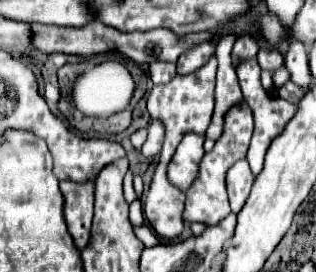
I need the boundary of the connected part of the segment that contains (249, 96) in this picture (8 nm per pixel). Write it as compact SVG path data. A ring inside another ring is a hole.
M243 59L243 61L235 67L235 71L237 71L237 77L239 77L241 91L243 91L243 101L251 107L253 119L255 119L255 131L253 131L253 139L250 141L246 159L253 175L259 175L261 169L263 169L265 151L269 149L271 141L285 129L285 125L289 123L289 119L293 119L293 115L297 113L297 105L293 105L293 103L289 103L289 101L285 101L285 99L281 99L281 97L275 97L275 95L271 95L271 93L267 95L267 91L261 87L261 81L259 81L261 67L259 67L257 59Z

